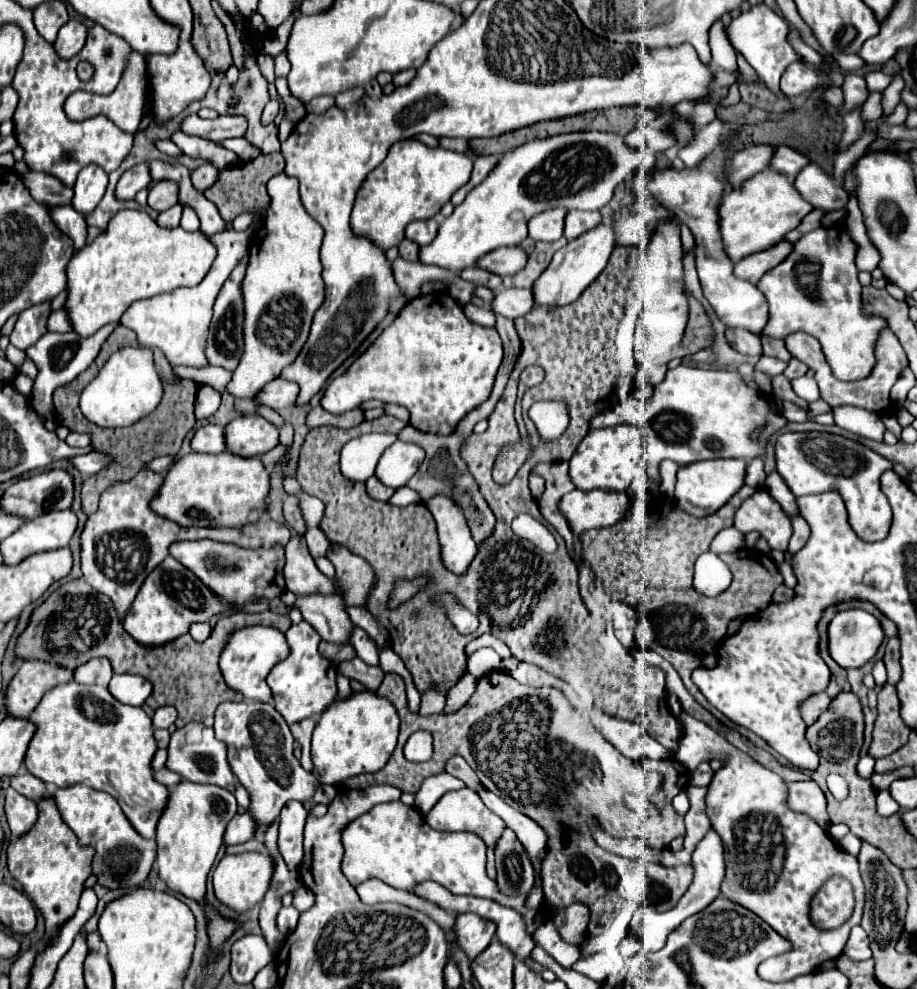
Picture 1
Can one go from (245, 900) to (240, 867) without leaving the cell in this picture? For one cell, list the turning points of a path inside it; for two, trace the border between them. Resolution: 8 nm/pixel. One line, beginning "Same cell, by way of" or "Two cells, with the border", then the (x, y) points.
Same cell, by way of (238, 897)

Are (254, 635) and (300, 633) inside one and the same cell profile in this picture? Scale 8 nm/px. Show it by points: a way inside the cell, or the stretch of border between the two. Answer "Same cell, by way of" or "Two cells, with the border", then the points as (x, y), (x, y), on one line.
Two cells, with the border (273, 703), (272, 691), (268, 686), (267, 677), (270, 670), (276, 664), (283, 662), (290, 655), (291, 650), (285, 633)

